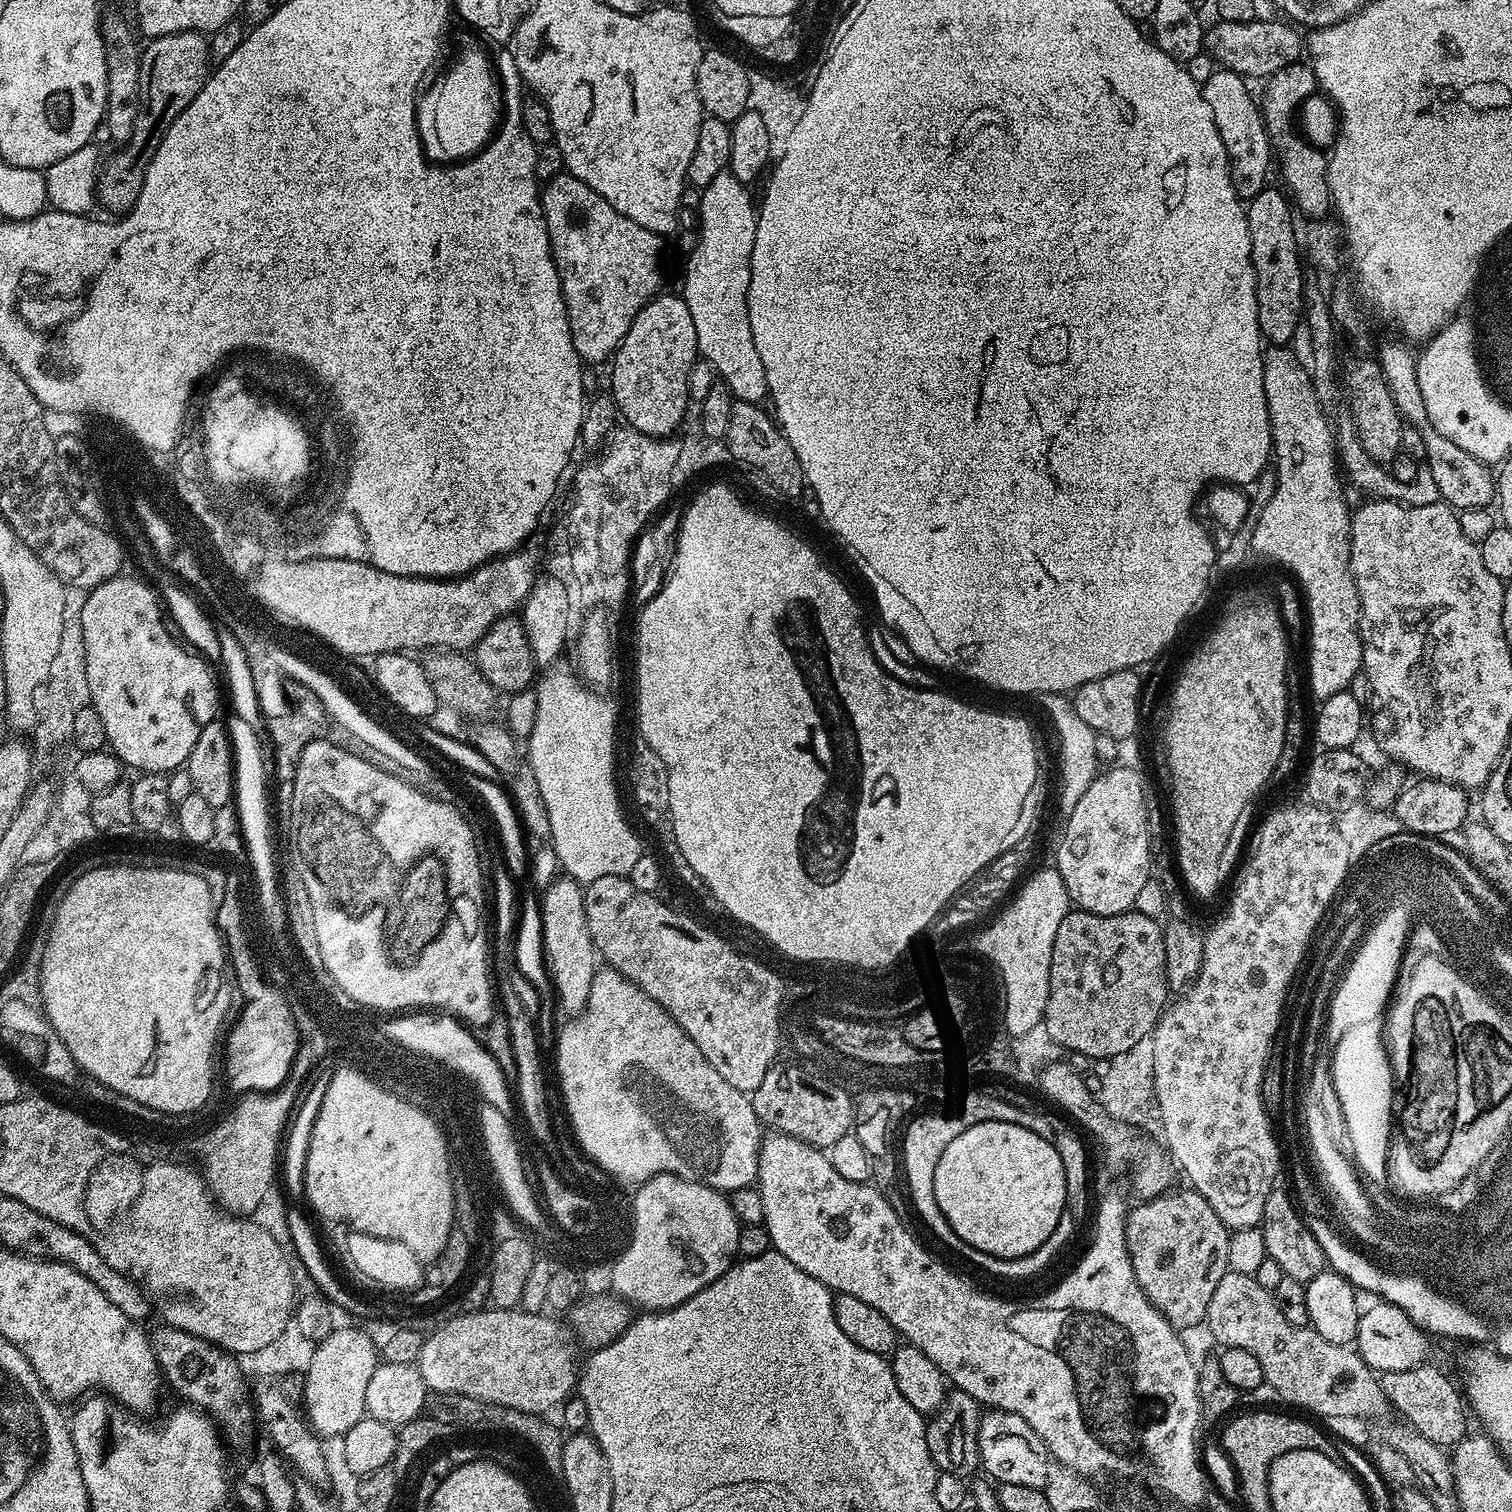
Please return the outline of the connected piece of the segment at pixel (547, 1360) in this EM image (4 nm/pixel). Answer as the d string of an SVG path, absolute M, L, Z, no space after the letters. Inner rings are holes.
M517 1310L512 1313L507 1311L471 1316L456 1319L448 1327L442 1325L430 1332L428 1340L422 1346L418 1367L426 1386L433 1393L466 1394L484 1404L497 1404L519 1412L548 1414L551 1408L559 1409L573 1395L578 1384L578 1344L567 1327L564 1329L558 1321L551 1318L556 1319L548 1314Z

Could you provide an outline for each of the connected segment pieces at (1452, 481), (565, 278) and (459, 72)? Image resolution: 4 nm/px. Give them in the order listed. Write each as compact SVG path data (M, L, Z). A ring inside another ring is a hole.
M1406 344L1403 348L1400 345L1389 345L1384 348L1383 373L1386 378L1386 386L1396 403L1401 417L1411 427L1417 428L1422 434L1424 443L1424 460L1426 468L1433 478L1435 490L1440 495L1440 500L1451 505L1454 509L1461 508L1483 508L1493 503L1496 494L1496 481L1494 472L1489 465L1483 464L1474 454L1466 454L1462 446L1454 446L1450 438L1438 434L1438 430L1426 414L1426 402L1422 398L1422 389L1418 387L1418 370L1416 369L1417 353Z
M567 170L561 171L561 176L554 177L548 185L543 185L540 204L544 208L552 257L556 260L564 291L574 350L578 350L581 361L607 361L626 338L626 330L630 330L630 322L634 322L638 310L661 291L660 259L664 256L661 237L638 226L638 222L630 222L626 214L618 214L602 194L590 190L586 182L574 178Z
M476 48L466 49L432 88L417 99L416 128L431 163L462 162L476 155L495 135L502 114L501 87L491 59Z

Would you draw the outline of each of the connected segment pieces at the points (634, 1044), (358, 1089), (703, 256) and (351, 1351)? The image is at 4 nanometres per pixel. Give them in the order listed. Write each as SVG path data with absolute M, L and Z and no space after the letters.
M607 966L601 967L590 982L590 998L586 998L586 1006L579 1014L573 1015L568 1025L559 1029L554 1040L556 1048L556 1072L560 1075L560 1092L564 1095L564 1108L568 1111L568 1120L572 1123L572 1132L576 1135L576 1140L584 1149L585 1157L596 1156L597 1164L609 1170L610 1177L621 1176L624 1180L636 1180L643 1182L652 1176L659 1176L665 1172L678 1178L693 1180L699 1184L705 1184L716 1189L717 1192L731 1194L740 1188L750 1188L756 1183L758 1174L758 1162L760 1161L760 1141L762 1139L762 1125L758 1117L754 1114L754 1106L751 1099L745 1093L734 1090L710 1062L694 1046L692 1039L674 1022L662 1005L654 1002L650 994L646 994L634 982L630 982L622 973L616 972Z
M350 1066L335 1071L329 1089L326 1090L326 1098L322 1100L322 1110L318 1110L318 1118L314 1122L310 1150L304 1167L303 1195L308 1196L313 1210L318 1215L325 1216L336 1224L345 1224L348 1230L400 1242L403 1246L413 1247L416 1253L428 1256L440 1252L442 1238L448 1230L450 1214L450 1198L447 1193L448 1176L440 1176L440 1132L432 1132L432 1128L424 1128L424 1124L416 1124L414 1116L408 1116L412 1111L414 1111L413 1108L402 1106L397 1100L384 1100L384 1096L376 1092L371 1076L364 1075L363 1072Z
M725 170L699 193L700 237L684 268L682 295L694 321L699 355L711 362L717 377L739 403L760 404L768 396L768 383L754 347L754 334L750 334L748 291L758 208L748 191L749 185Z
M351 1326L335 1328L313 1348L306 1360L303 1411L313 1432L321 1437L343 1436L366 1415L366 1385L378 1363L378 1347L363 1327Z

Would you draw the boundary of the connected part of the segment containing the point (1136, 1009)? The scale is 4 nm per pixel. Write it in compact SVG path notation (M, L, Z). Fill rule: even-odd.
M1071 909L1068 914L1062 918L1062 923L1058 926L1058 933L1054 940L1054 953L1051 954L1051 976L1050 976L1050 994L1047 998L1047 1010L1044 1011L1043 1025L1048 1032L1050 1040L1053 1043L1066 1048L1069 1053L1082 1053L1093 1060L1107 1058L1113 1060L1118 1055L1128 1052L1134 1048L1140 1039L1151 1035L1153 1029L1158 1025L1168 1001L1166 998L1170 995L1168 979L1166 978L1166 952L1163 925L1153 916L1144 915L1135 910L1123 912L1118 915L1096 915L1080 909Z

